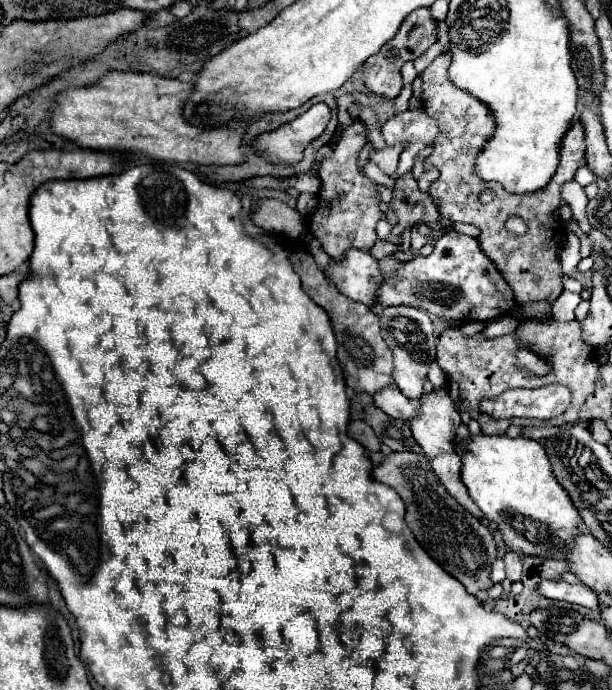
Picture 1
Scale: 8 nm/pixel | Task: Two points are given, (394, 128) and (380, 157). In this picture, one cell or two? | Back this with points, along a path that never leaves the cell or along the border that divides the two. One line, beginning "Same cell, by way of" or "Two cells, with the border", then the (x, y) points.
Two cells, with the border (386, 144), (401, 144), (404, 146), (404, 150), (400, 154), (399, 166), (392, 176)

